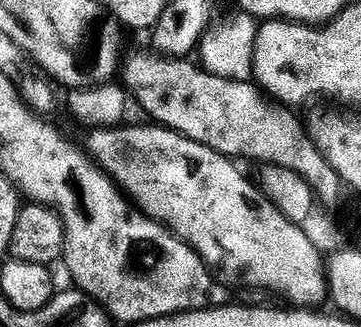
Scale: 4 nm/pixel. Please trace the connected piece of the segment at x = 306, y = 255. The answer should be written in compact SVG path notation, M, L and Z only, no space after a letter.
M118 125L114 127L101 127L92 130L91 136L87 139L86 154L90 155L95 166L101 171L107 172L112 183L127 196L128 200L144 215L148 215L151 219L156 219L162 223L167 230L172 231L177 238L189 244L194 251L202 257L204 263L220 280L226 281L228 284L235 283L240 279L247 287L260 287L261 290L276 291L279 295L284 295L288 299L288 304L294 305L299 309L319 309L323 302L328 302L329 288L327 286L327 272L325 270L325 259L319 256L316 244L309 237L305 237L305 233L301 233L301 229L297 229L297 225L293 225L277 210L270 199L263 194L258 186L255 187L238 171L236 164L228 159L226 155L217 153L213 149L209 149L205 145L201 145L192 139L186 139L183 135L178 135L175 131L169 131L165 127L158 125L150 125L151 127L127 127L128 125Z

